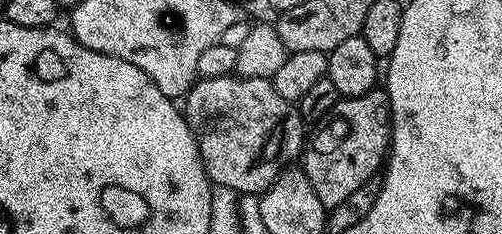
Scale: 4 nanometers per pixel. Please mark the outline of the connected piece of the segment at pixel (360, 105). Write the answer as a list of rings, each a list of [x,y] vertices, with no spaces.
[[[382,89],[369,91],[360,97],[339,98],[337,105],[313,131],[314,136],[311,139],[309,136],[304,147],[306,180],[312,189],[316,189],[316,197],[320,197],[325,207],[333,209],[348,201],[348,197],[352,197],[360,185],[371,182],[379,174],[390,149],[390,99]]]

